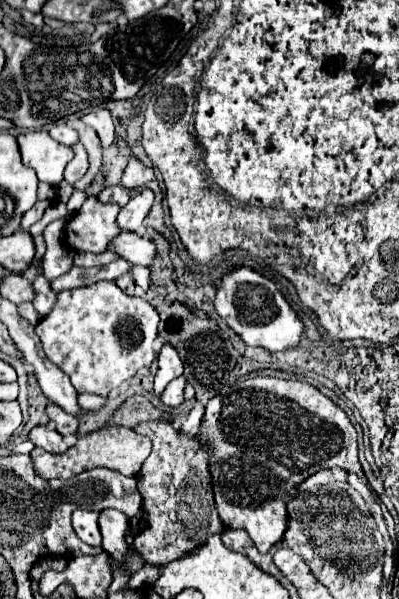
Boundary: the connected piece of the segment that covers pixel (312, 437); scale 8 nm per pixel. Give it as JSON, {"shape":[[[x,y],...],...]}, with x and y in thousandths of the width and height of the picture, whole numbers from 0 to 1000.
{"shape":[[[642,628],[586,638],[541,658],[511,684],[496,731],[526,745],[526,795],[541,851],[566,881],[612,881],[652,922],[672,922],[717,888],[717,841],[737,831],[747,808],[797,785],[862,781],[912,798],[897,771],[892,718],[867,688],[777,641]]]}

